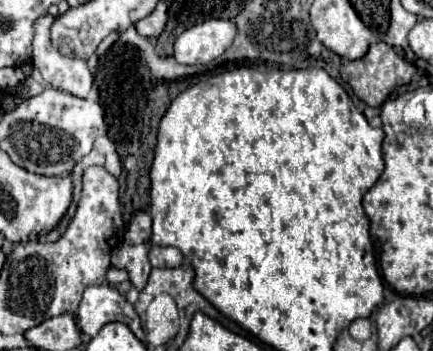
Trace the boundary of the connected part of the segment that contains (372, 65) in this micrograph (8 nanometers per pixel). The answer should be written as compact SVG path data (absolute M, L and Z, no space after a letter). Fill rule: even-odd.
M375 43L369 47L367 55L357 61L343 61L341 65L341 79L351 85L353 93L365 101L369 107L379 107L393 91L397 91L401 85L407 85L417 69L407 63L403 57L399 57L389 45Z

